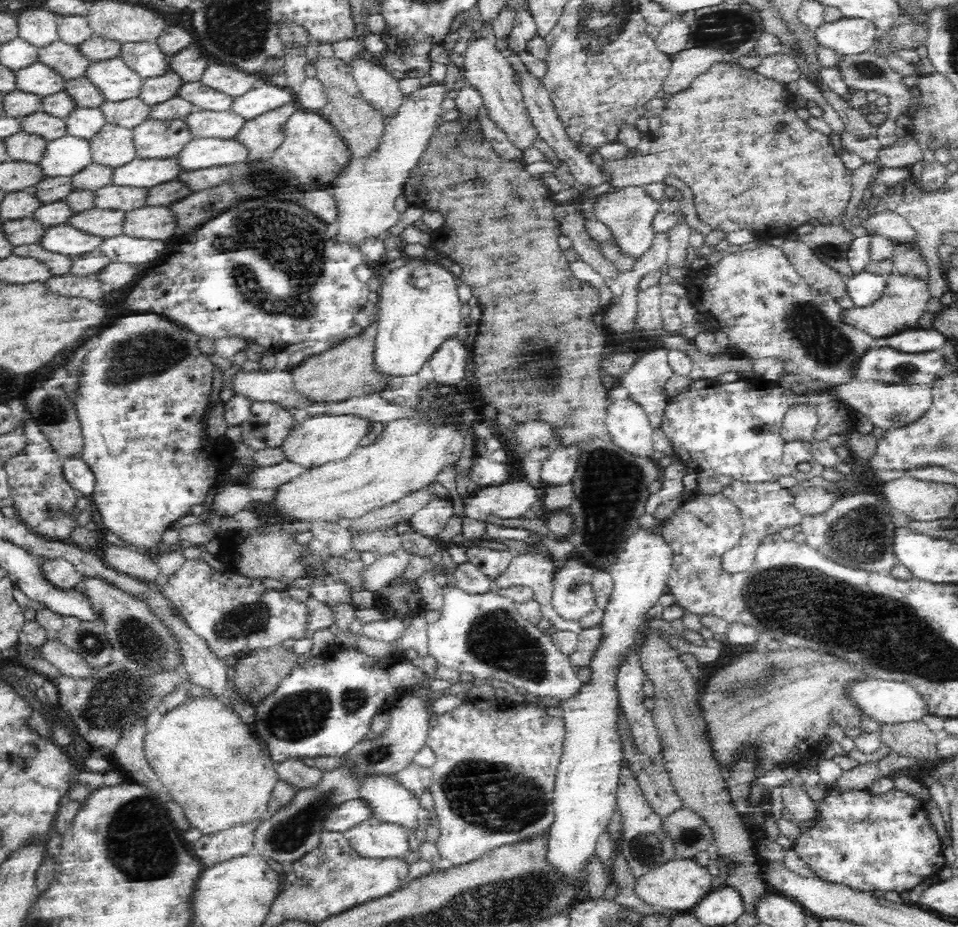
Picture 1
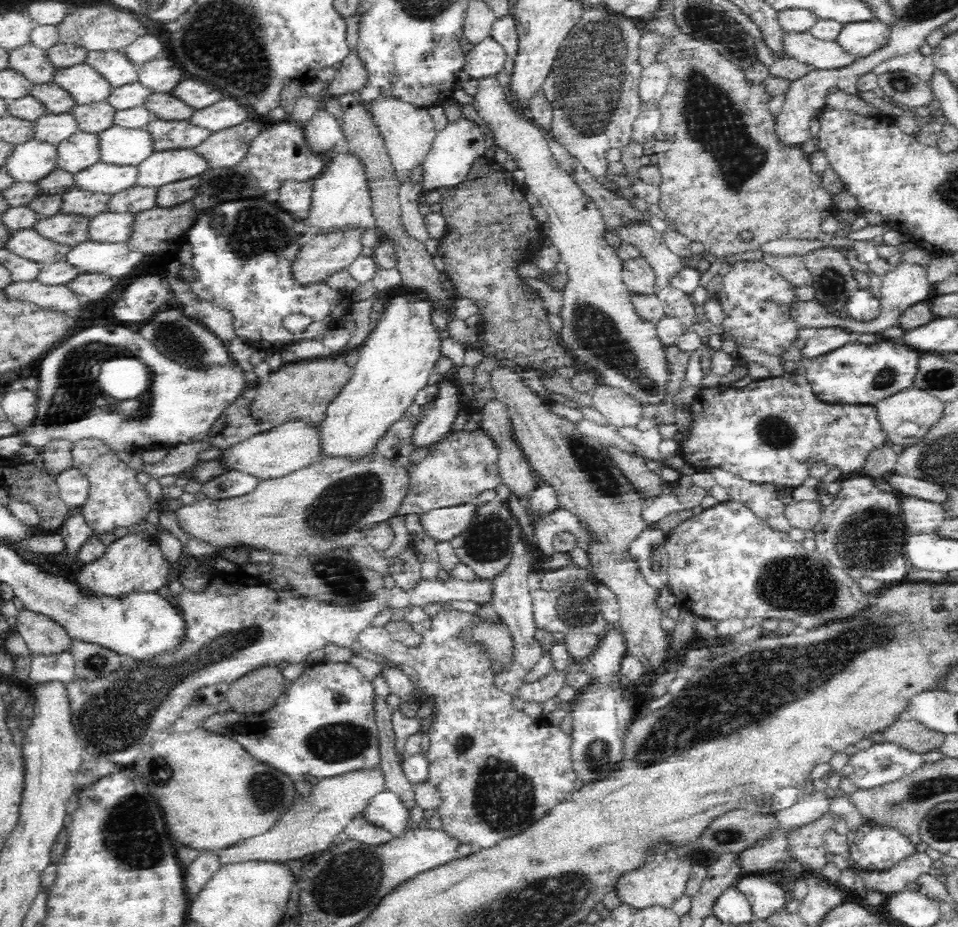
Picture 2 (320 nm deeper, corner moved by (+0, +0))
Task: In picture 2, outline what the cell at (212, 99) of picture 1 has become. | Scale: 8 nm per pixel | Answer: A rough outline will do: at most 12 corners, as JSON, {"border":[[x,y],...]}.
{"border":[[174,93],[144,105],[160,120],[191,120],[197,111]]}

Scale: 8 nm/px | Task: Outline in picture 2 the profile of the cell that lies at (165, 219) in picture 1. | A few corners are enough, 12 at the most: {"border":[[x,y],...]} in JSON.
{"border":[[136,213],[92,217],[88,240],[128,243]]}

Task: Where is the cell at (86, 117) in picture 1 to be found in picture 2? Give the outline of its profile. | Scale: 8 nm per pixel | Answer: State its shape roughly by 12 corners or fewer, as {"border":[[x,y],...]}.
{"border":[[46,113],[34,139],[58,145],[80,129],[74,113]]}

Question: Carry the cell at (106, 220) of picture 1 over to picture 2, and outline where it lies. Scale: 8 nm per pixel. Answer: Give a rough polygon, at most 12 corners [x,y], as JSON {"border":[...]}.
{"border":[[56,213],[34,229],[76,246],[88,241],[92,217]]}

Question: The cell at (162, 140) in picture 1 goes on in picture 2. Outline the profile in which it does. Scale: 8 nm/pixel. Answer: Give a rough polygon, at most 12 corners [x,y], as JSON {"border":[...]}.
{"border":[[143,128],[100,135],[102,162],[138,167],[156,152]]}

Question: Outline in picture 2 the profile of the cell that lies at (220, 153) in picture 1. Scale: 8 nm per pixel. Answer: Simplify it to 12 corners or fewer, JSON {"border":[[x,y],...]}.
{"border":[[196,148],[156,151],[138,185],[159,187],[210,169]]}

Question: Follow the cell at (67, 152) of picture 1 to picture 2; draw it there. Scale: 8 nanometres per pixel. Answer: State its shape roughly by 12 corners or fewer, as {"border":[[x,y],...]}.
{"border":[[15,145],[5,165],[15,182],[36,183],[56,169],[58,145]]}

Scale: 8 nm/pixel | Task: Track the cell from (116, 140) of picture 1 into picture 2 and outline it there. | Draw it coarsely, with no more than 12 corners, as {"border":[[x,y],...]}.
{"border":[[100,135],[58,144],[56,168],[73,175],[102,161]]}

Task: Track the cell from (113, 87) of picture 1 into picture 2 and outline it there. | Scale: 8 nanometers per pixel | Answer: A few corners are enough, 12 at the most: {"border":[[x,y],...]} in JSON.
{"border":[[88,63],[58,69],[55,82],[78,105],[106,101],[113,88]]}

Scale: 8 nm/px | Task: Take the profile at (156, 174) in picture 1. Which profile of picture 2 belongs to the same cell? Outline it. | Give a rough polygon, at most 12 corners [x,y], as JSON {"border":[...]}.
{"border":[[100,161],[75,188],[114,195],[138,186],[138,167]]}

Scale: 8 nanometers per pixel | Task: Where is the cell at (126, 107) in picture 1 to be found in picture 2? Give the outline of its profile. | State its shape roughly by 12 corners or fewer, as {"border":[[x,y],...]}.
{"border":[[110,101],[72,108],[78,129],[101,133],[116,126]]}

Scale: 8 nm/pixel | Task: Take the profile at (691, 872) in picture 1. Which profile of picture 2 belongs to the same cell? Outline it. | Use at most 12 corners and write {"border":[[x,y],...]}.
{"border":[[656,860],[616,882],[632,908],[671,908],[686,892],[693,864]]}

